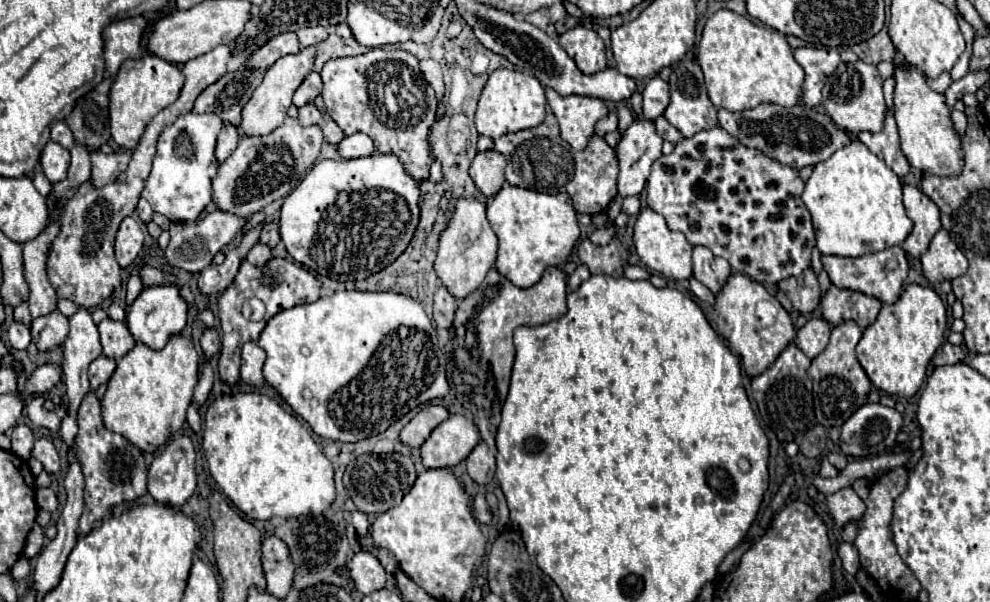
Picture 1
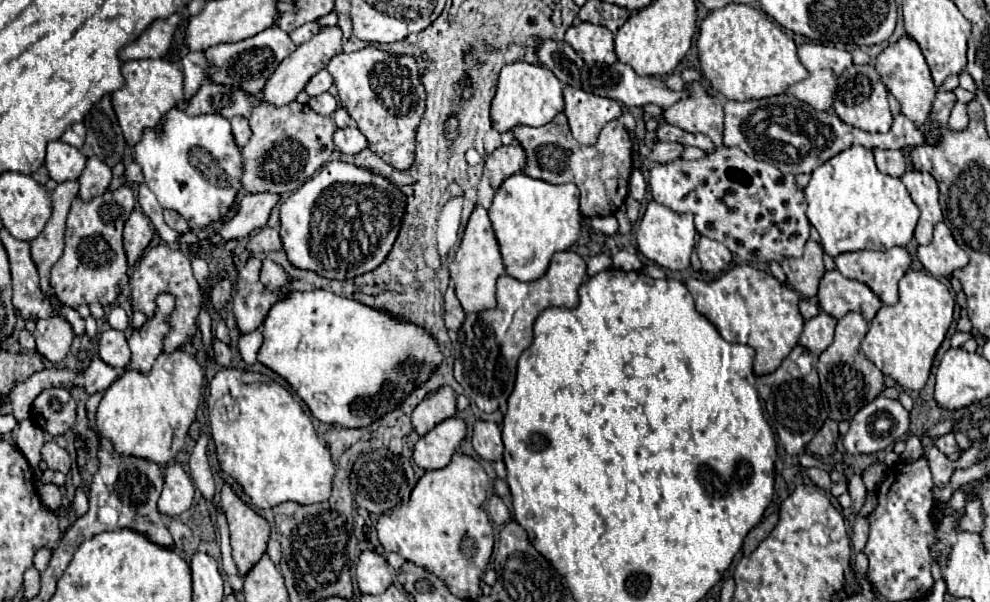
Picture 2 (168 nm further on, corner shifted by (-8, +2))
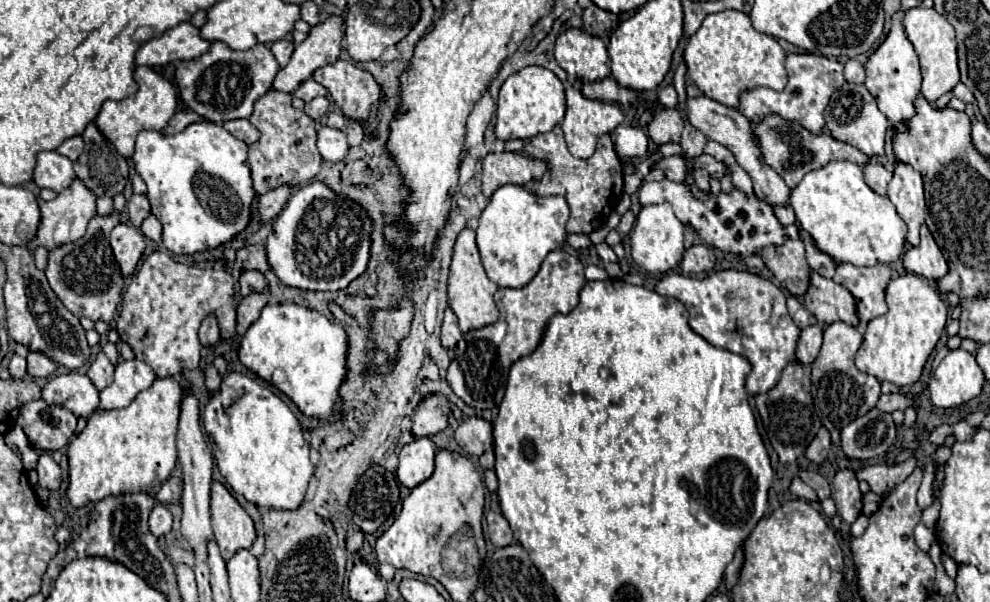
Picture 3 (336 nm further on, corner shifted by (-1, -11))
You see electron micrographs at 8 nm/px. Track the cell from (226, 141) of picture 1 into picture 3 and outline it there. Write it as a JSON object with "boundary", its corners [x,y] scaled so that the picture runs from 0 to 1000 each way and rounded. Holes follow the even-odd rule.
{"boundary":[[[230,199],[230,203],[226,203],[224,209],[226,209],[236,229],[248,236],[251,243],[257,239],[257,236],[261,233],[261,226],[263,226],[261,216],[259,216],[251,199]]]}

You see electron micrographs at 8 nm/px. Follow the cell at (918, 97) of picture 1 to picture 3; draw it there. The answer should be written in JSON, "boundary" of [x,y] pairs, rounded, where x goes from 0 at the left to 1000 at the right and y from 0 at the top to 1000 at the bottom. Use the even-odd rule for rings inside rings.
{"boundary":[[[907,20],[903,27],[901,47],[899,47],[895,66],[889,73],[889,80],[875,103],[875,136],[873,136],[873,143],[885,163],[889,186],[899,203],[915,203],[925,189],[923,166],[927,163],[929,143],[931,143],[927,93],[923,86],[923,76],[919,73],[919,66],[913,56],[911,27],[913,27],[913,20]]]}

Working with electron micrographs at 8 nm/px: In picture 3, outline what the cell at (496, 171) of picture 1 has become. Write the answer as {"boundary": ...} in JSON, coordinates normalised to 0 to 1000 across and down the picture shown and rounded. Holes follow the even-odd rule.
{"boundary":[[[497,252],[487,266],[487,319],[491,329],[495,329],[509,306],[529,309],[537,296],[545,296],[549,282],[552,282],[549,269],[529,262],[529,256]]]}

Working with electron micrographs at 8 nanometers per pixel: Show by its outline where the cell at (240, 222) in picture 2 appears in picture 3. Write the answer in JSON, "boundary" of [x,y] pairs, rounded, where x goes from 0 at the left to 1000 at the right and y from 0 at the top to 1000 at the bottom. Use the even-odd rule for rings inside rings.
{"boundary":[[[283,309],[279,316],[273,316],[271,322],[265,322],[261,329],[261,365],[263,365],[263,372],[277,365],[283,355],[289,332],[293,329],[293,322],[295,322],[293,309]]]}

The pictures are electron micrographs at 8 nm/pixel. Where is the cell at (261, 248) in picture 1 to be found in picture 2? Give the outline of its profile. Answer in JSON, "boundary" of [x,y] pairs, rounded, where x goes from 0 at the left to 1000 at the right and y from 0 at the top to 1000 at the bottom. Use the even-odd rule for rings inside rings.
{"boundary":[[[268,430],[262,467],[268,473],[270,483],[278,483],[278,480],[284,480],[290,470],[290,457],[280,437],[276,437],[274,430]]]}

